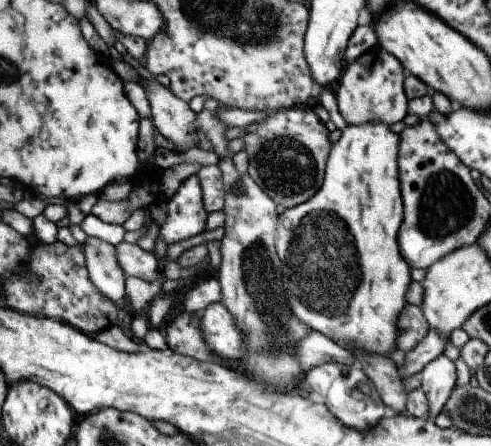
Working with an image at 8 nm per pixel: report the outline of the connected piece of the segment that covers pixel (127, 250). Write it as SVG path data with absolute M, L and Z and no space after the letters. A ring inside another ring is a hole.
M127 242L118 244L116 247L119 262L124 267L126 275L135 275L149 282L155 282L161 278L163 269L159 268L159 259L153 251L147 252L135 243Z

